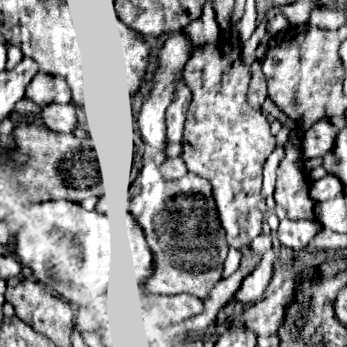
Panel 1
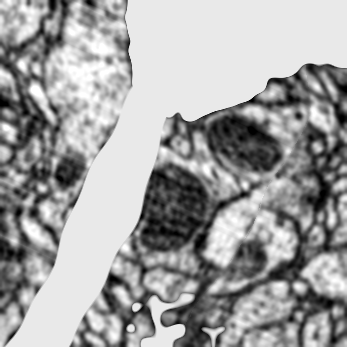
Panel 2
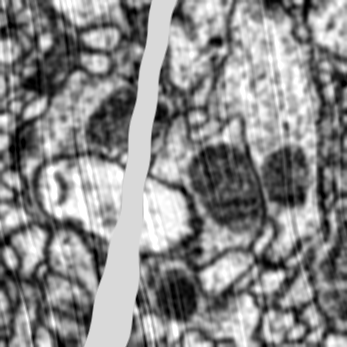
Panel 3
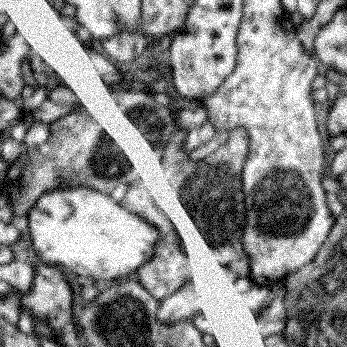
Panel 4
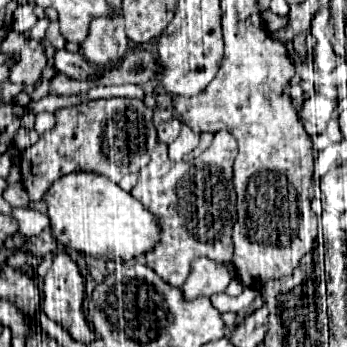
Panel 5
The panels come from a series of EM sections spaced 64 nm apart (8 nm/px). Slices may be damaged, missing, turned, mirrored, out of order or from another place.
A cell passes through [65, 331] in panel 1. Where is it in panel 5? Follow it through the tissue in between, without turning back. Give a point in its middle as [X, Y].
[63, 287]

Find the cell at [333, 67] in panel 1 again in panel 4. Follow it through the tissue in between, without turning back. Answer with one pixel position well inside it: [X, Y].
[336, 44]

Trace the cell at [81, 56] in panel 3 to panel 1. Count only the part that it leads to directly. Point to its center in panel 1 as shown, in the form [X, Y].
[61, 119]

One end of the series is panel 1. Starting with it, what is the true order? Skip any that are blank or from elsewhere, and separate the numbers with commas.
1, 2, 3, 4, 5

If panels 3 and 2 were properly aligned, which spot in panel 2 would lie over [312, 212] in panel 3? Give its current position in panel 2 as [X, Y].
[37, 206]

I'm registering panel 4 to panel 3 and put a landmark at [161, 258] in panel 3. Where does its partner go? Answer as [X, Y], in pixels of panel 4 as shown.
[119, 288]

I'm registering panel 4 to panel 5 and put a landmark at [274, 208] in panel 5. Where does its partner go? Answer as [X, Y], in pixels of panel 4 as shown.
[290, 205]

